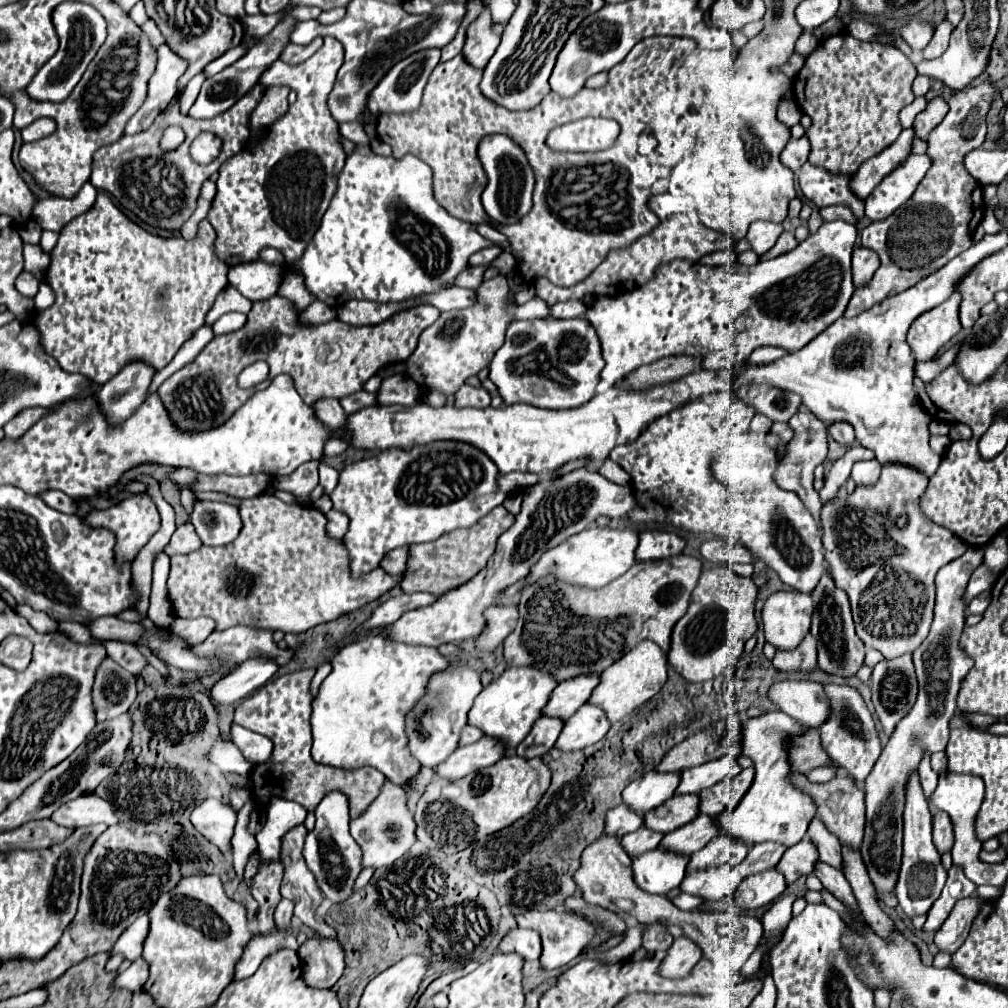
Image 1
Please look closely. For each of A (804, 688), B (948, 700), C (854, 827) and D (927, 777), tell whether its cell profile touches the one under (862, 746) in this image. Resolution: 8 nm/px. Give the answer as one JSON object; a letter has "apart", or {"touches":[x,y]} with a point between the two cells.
{"A":{"touches":[829,704]},"B":{"touches":[873,765]},"C":{"touches":[851,775]},"D":"apart"}

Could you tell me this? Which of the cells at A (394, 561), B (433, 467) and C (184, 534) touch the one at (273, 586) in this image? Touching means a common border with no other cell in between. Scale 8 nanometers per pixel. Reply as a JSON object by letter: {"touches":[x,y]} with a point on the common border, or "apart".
{"A":{"touches":[390,573]},"B":{"touches":[349,563]},"C":{"touches":[187,553]}}

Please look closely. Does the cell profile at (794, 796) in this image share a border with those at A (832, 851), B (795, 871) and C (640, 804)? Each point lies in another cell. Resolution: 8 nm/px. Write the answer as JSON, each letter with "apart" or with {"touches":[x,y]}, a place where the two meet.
{"A":{"touches":[808,826]},"B":{"touches":[796,842]},"C":"apart"}

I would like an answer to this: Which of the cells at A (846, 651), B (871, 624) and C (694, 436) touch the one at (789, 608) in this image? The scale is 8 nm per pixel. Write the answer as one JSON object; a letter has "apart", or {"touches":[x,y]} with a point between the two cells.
{"A":{"touches":[812,612]},"B":"apart","C":{"touches":[800,592]}}

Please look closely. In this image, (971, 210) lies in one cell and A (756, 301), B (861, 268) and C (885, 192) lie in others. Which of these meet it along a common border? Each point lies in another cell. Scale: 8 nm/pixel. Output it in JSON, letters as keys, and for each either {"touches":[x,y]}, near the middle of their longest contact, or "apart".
{"A":{"touches":[849,301]},"B":{"touches":[875,269]},"C":{"touches":[914,190]}}

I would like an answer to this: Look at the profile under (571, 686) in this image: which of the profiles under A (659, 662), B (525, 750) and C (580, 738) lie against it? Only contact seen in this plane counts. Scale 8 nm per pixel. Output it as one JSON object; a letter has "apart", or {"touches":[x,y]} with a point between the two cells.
{"A":{"touches":[595,687]},"B":{"touches":[555,716]},"C":{"touches":[576,711]}}

